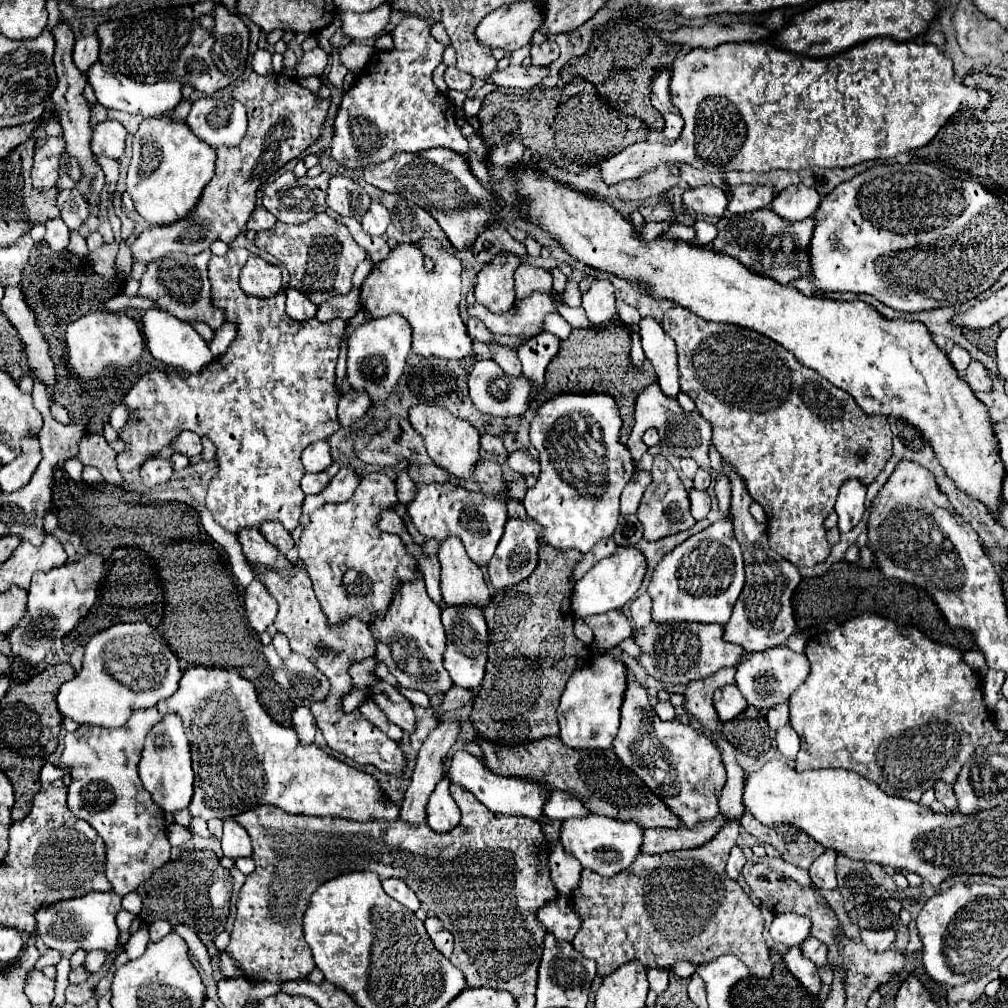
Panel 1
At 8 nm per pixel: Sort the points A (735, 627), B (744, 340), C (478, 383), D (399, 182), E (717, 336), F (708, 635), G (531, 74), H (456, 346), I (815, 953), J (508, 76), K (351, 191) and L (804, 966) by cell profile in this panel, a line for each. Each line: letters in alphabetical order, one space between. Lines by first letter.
A
B E
C
D
F
G J
H
I
K
L

